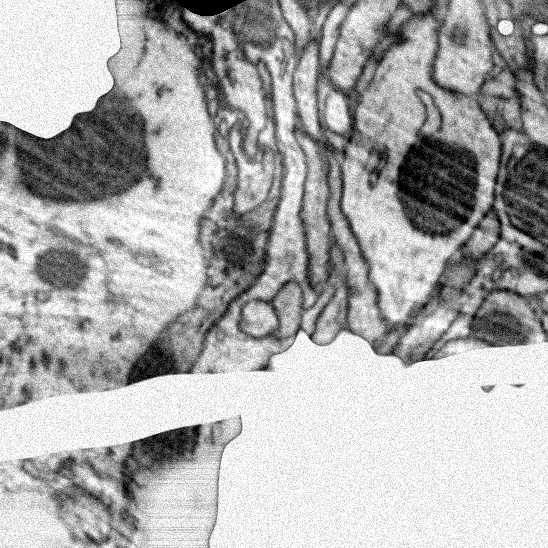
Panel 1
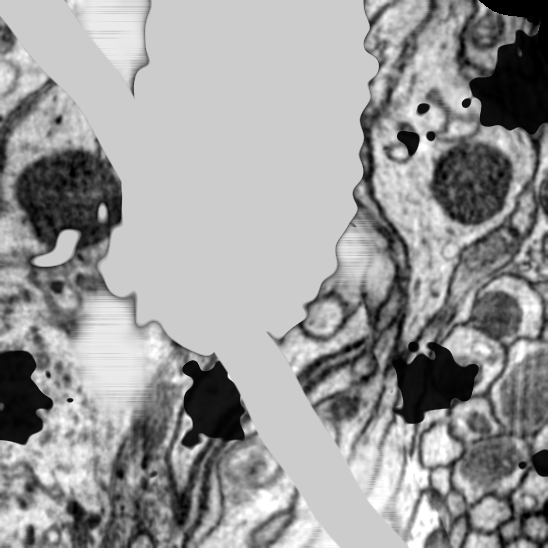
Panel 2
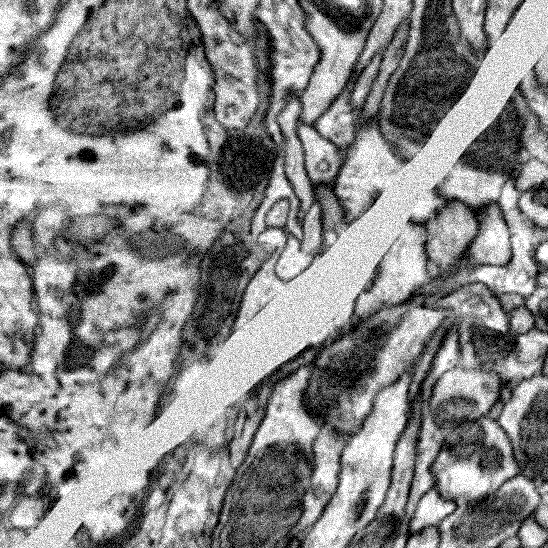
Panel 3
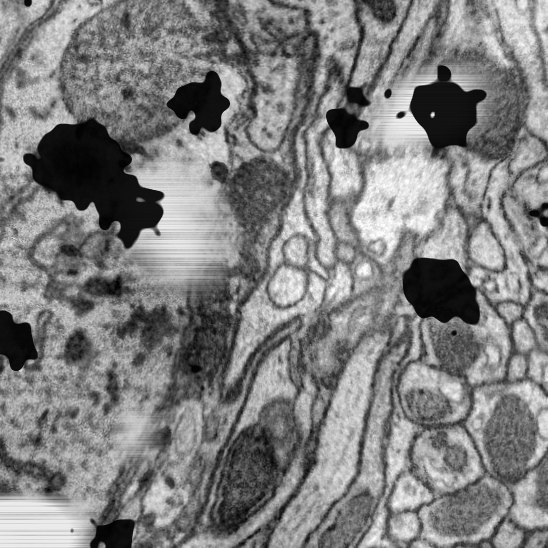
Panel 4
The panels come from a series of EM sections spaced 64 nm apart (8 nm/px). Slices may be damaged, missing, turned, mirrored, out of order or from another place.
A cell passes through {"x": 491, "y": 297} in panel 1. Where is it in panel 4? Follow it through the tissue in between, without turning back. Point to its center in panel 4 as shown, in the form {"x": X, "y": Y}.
{"x": 450, "y": 346}

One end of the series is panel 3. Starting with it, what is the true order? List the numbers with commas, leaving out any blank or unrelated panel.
3, 4, 2, 1

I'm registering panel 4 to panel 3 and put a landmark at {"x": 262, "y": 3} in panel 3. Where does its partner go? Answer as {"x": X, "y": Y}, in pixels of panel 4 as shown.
{"x": 318, "y": 8}

